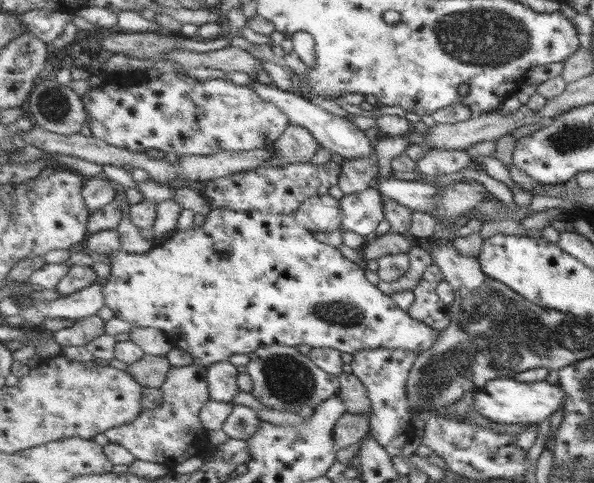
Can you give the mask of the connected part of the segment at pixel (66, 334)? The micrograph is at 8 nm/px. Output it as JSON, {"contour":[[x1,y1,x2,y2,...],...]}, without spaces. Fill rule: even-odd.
{"contour":[[99,315,78,320,71,328,55,332,56,341,63,347,86,347,105,334,105,321]]}

